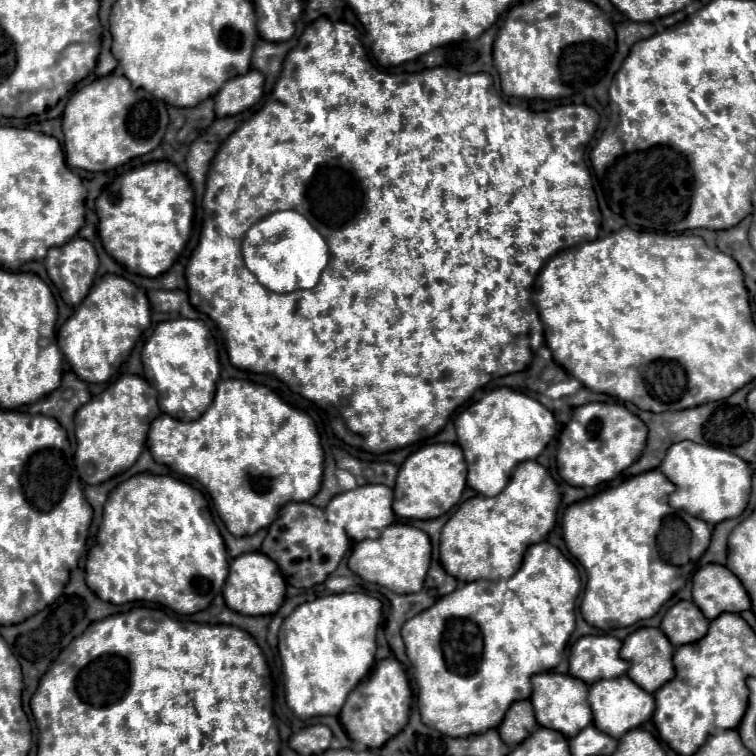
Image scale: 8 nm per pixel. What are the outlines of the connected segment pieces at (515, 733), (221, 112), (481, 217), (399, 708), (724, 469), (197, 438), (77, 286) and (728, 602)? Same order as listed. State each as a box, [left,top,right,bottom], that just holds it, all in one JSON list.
[[498,700,538,746],[214,68,264,116],[186,18,602,454],[340,656,412,748],[660,440,752,524],[148,380,324,536],[44,236,98,306],[692,564,750,620]]

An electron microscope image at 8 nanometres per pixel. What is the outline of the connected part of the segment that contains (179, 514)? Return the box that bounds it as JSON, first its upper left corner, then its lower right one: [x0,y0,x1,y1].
[86,472,228,614]

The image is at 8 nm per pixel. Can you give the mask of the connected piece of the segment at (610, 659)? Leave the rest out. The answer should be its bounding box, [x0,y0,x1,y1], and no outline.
[570,636,628,684]

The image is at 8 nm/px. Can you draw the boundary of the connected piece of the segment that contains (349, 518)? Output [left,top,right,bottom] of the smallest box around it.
[326,484,396,540]

